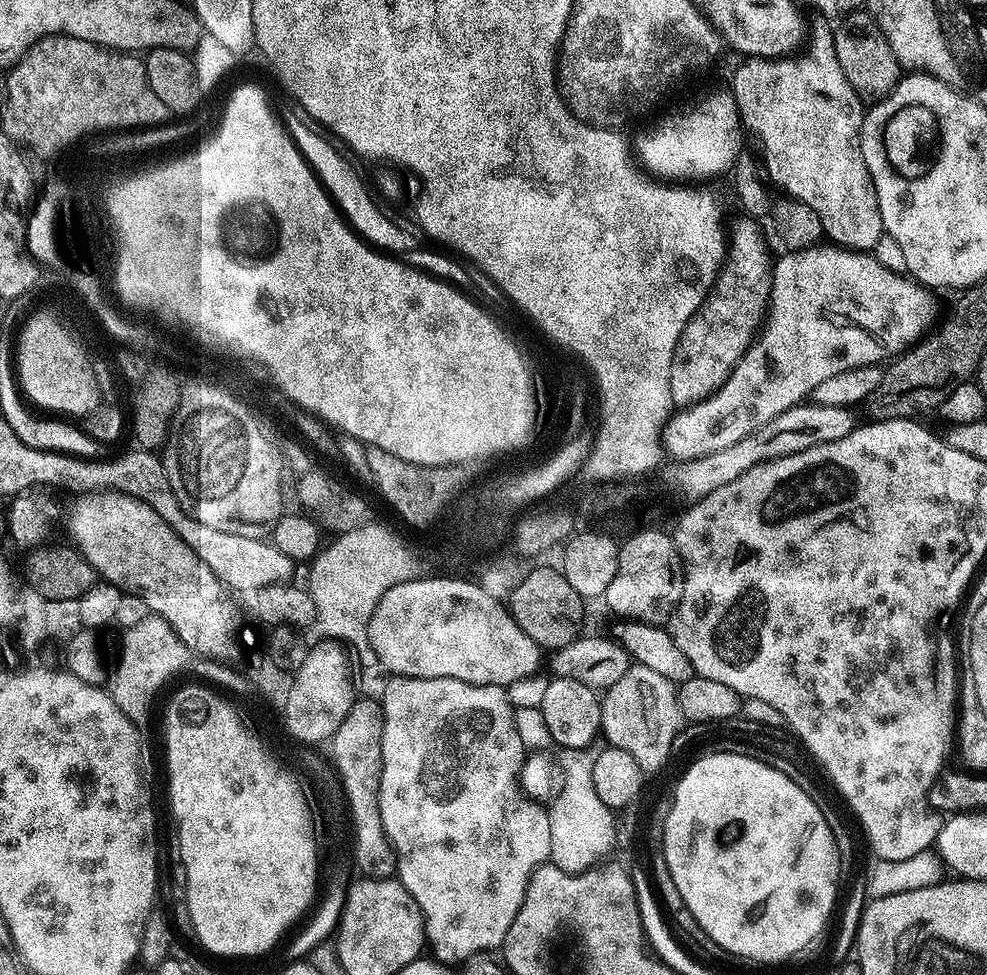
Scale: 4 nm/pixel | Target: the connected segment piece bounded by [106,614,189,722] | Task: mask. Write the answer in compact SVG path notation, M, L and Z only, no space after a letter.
M150 614L138 626L123 629L124 641L120 644L120 661L110 672L107 691L112 693L114 702L126 718L141 722L152 708L152 699L156 691L171 676L176 676L184 668L184 656L189 655L188 648L180 641L178 634L161 616Z

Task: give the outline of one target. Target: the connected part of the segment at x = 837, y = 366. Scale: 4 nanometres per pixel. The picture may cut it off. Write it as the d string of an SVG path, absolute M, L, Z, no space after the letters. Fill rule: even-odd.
M815 246L796 251L785 251L784 257L781 260L779 257L773 263L772 297L768 299L767 317L756 339L746 350L744 357L734 366L734 370L728 376L728 381L712 396L707 396L705 400L699 400L696 404L690 404L687 408L673 411L673 416L671 413L665 419L664 431L660 434L660 443L663 451L667 455L669 452L676 459L676 462L702 458L706 454L714 454L714 450L726 450L726 446L734 446L734 442L738 442L738 438L746 438L746 434L754 434L754 430L758 430L758 426L762 426L765 422L770 422L770 418L778 418L778 414L782 414L787 408L805 403L811 397L814 386L818 386L818 382L826 382L826 378L834 378L834 374L842 374L842 370L883 365L893 354L903 353L905 349L915 345L921 339L922 333L925 331L925 329L923 330L924 324L928 324L932 320L933 293L929 289L917 284L907 275L886 270L886 266L882 266L882 262L878 262L875 255L868 252L853 252L839 246L822 247Z

